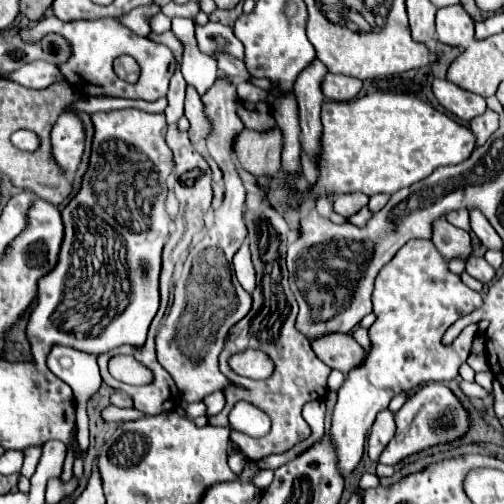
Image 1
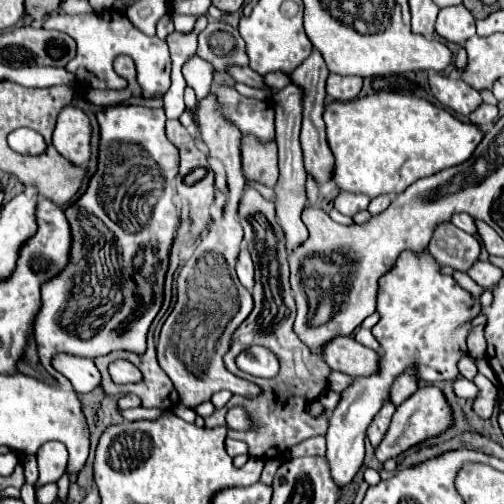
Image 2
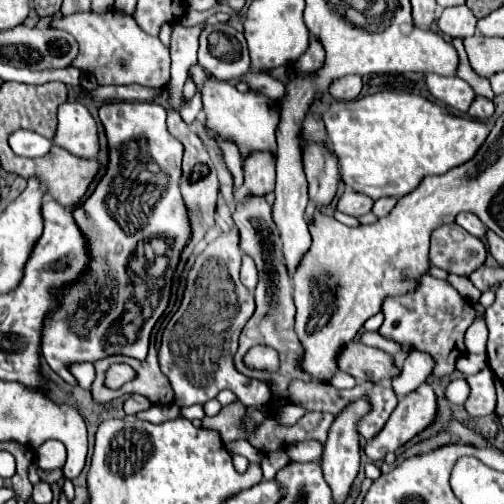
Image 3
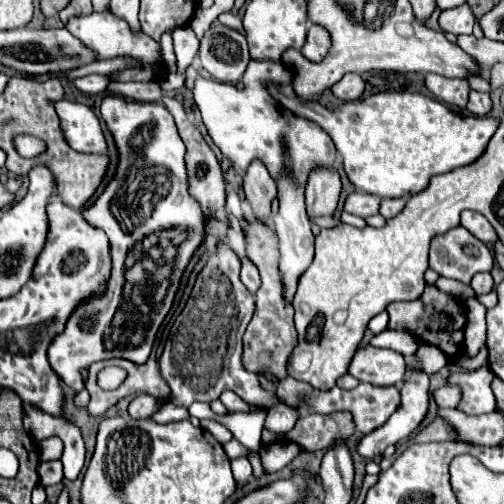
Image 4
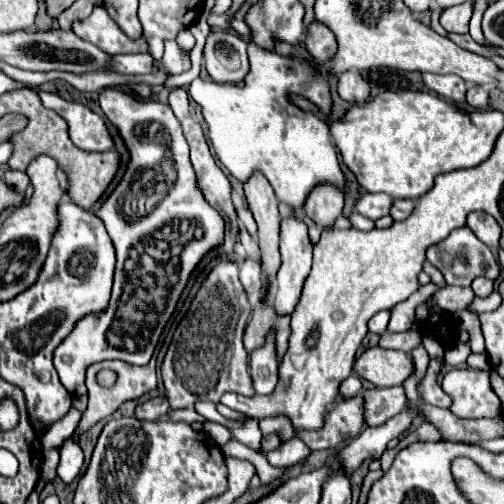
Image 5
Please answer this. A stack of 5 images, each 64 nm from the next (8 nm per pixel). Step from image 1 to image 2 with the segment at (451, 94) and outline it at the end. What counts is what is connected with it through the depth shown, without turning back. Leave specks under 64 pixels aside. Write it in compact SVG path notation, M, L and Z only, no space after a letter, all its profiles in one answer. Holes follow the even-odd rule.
M432 72L430 90L442 106L462 116L470 116L482 104L482 96L476 90L472 90L468 84L464 84L460 78L454 78L454 76L440 76Z

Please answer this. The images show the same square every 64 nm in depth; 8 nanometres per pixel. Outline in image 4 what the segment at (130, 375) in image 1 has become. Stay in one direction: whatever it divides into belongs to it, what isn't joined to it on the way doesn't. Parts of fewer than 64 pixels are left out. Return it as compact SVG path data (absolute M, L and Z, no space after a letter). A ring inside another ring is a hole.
M120 366L104 368L98 374L98 386L104 388L104 390L116 390L124 380L126 380L126 370L120 368Z

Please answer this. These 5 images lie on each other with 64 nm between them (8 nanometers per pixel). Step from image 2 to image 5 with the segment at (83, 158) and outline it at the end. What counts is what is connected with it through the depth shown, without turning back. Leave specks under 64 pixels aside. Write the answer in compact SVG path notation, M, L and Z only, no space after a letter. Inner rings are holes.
M42 92L40 98L44 106L52 108L56 114L68 122L70 140L80 150L86 150L86 152L112 150L114 144L104 120L98 114L94 114L90 108L78 102L64 100L56 94L48 94L48 92Z

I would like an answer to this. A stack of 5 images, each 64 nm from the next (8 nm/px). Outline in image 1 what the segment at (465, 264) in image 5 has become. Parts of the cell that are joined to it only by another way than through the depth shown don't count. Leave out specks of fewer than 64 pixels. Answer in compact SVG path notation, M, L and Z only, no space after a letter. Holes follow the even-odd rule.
M444 218L436 220L432 226L434 226L432 228L432 242L436 244L436 248L442 256L446 256L448 260L452 260L454 256L464 256L464 258L470 256L472 246L470 246L468 232L448 224Z

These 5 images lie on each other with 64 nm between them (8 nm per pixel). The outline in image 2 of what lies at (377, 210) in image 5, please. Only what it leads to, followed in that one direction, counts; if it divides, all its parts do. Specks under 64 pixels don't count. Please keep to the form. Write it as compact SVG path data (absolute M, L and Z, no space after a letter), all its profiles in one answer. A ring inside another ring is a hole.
M340 192L338 198L334 200L334 208L342 212L344 216L354 216L356 212L368 208L370 198L364 194L352 194L352 192Z

